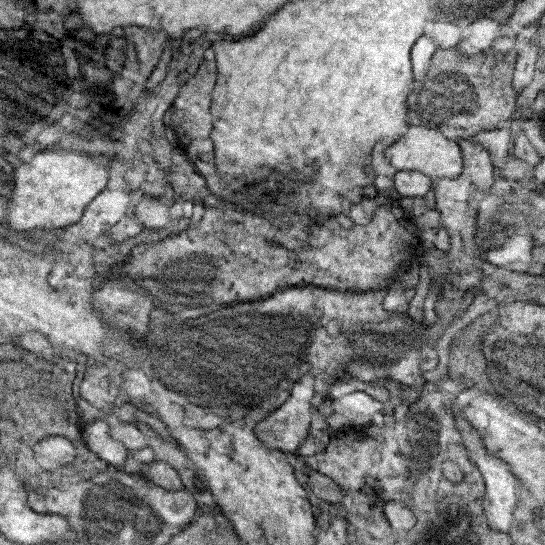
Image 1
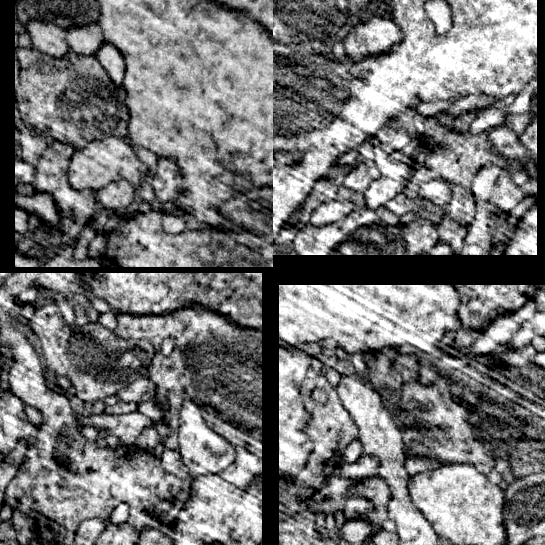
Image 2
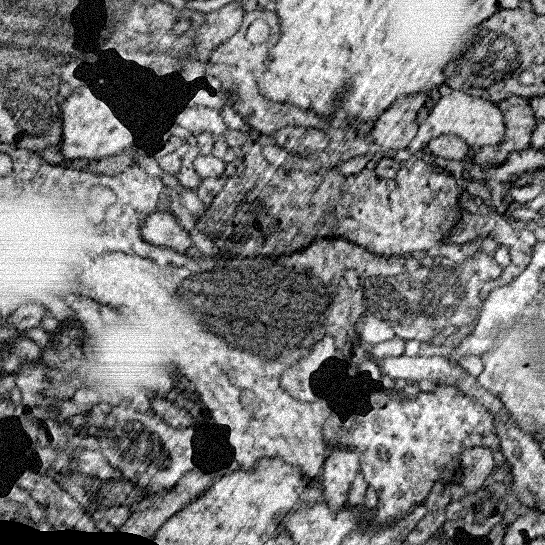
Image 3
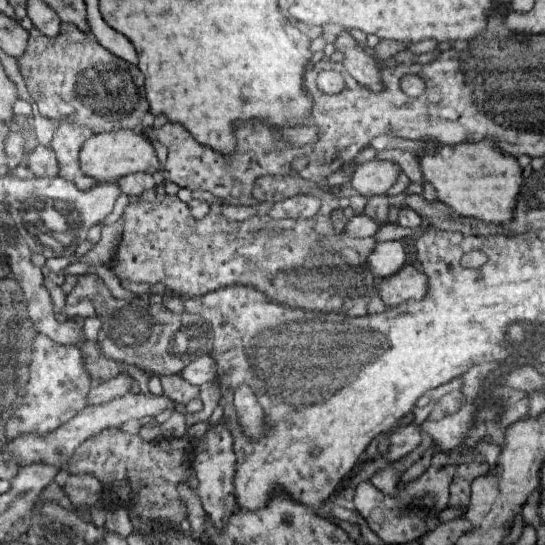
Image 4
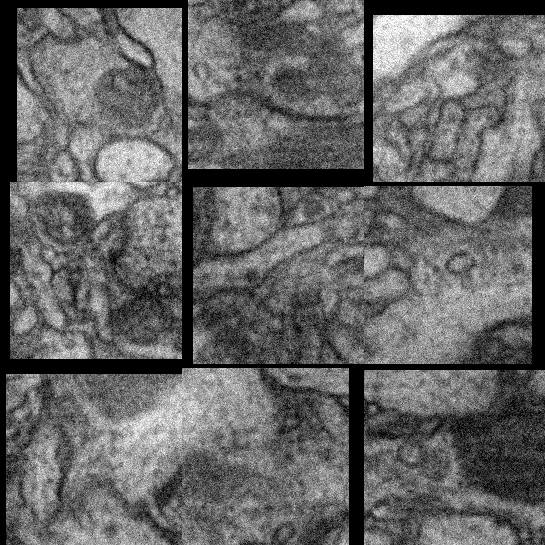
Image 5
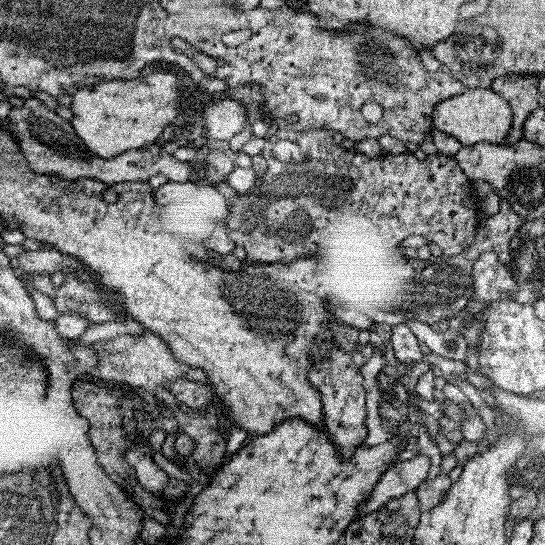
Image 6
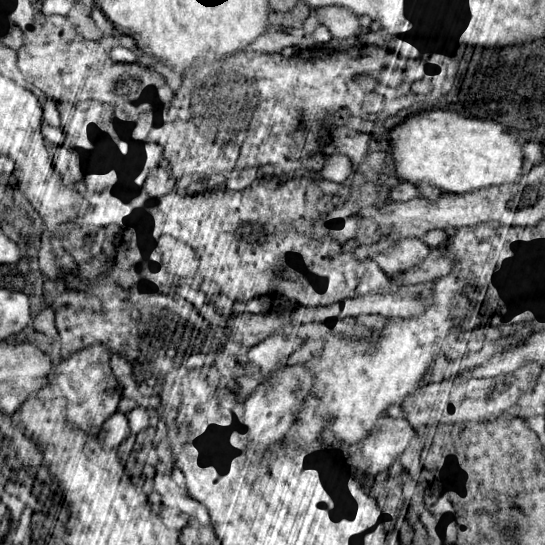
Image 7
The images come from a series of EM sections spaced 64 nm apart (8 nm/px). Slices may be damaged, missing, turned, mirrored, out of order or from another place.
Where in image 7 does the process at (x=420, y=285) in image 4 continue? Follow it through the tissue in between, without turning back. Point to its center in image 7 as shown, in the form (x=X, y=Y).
(x=407, y=252)

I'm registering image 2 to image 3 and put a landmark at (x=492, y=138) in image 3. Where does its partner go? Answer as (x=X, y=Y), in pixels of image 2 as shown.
(x=78, y=180)

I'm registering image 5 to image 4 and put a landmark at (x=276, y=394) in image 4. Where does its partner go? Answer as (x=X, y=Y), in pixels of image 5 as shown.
(x=100, y=404)

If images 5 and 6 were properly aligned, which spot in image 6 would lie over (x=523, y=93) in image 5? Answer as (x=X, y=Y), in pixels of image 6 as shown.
(x=54, y=375)

